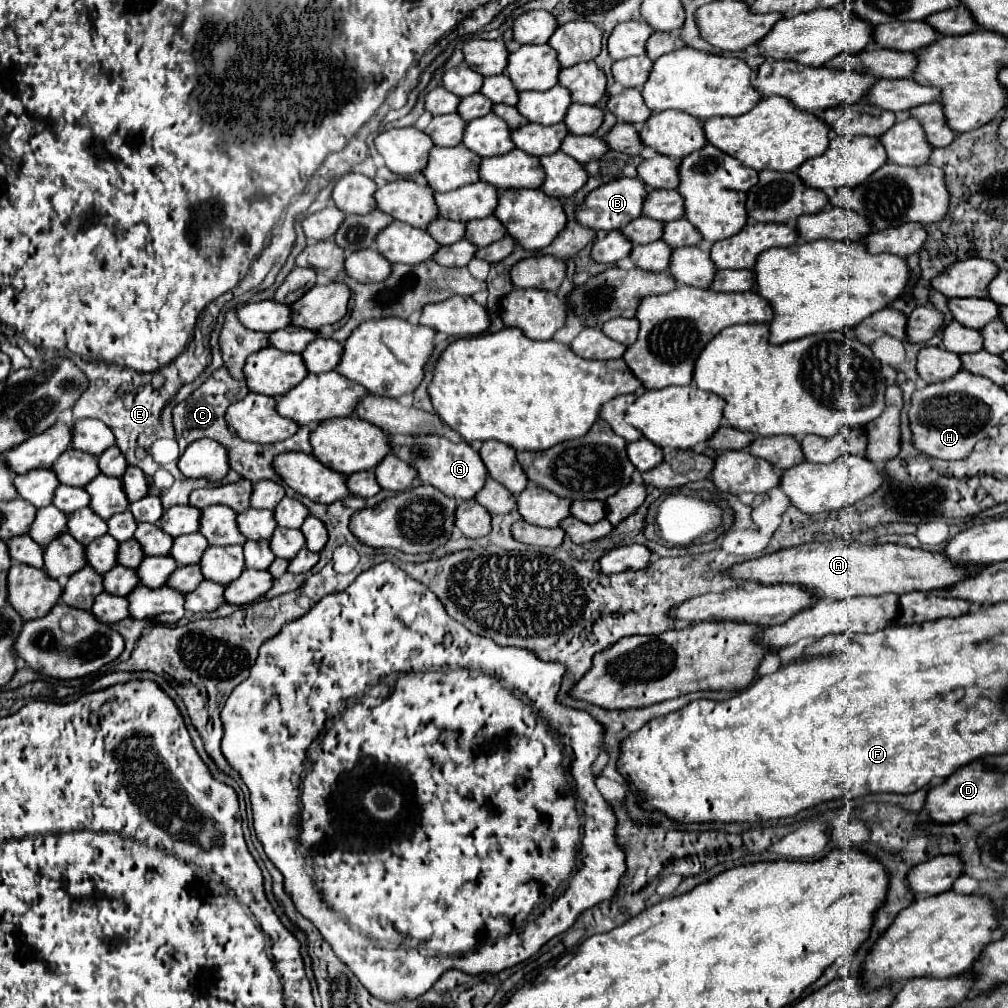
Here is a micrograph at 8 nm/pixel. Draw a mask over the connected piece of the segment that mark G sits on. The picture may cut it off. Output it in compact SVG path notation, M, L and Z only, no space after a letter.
M420 435L420 437L406 437L404 445L400 447L394 447L392 441L390 445L394 455L398 455L402 461L418 469L418 479L422 483L434 485L436 489L440 489L448 497L454 497L456 501L474 499L478 489L482 489L482 485L486 485L488 481L488 473L478 451L474 451L468 443L452 443L446 437L438 435Z

